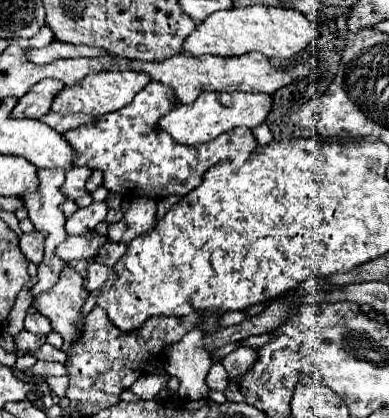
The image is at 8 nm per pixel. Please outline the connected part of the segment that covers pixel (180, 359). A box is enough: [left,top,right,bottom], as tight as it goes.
[164,328,212,400]

